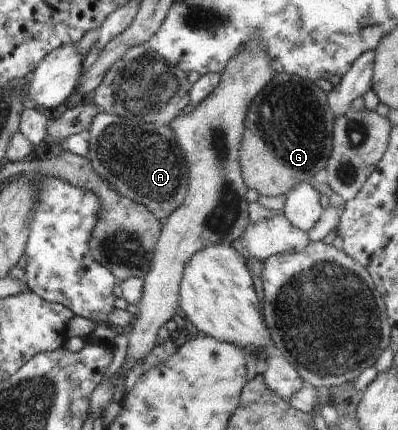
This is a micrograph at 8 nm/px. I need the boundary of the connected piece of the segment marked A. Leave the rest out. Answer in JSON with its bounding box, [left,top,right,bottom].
[86,112,188,219]

